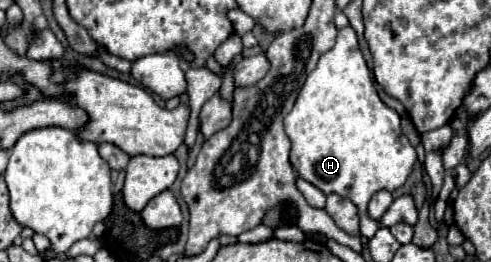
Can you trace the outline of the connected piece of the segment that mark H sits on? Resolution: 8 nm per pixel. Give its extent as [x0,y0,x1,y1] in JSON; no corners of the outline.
[285,27,417,239]

